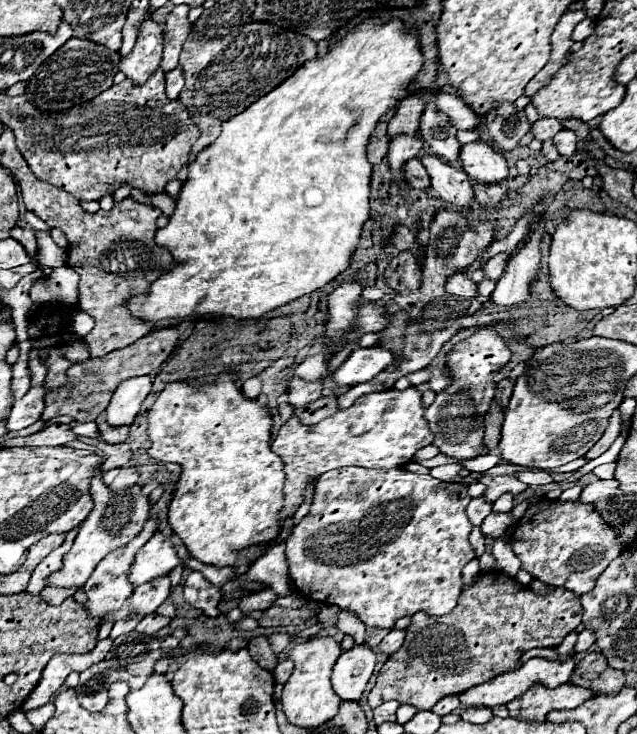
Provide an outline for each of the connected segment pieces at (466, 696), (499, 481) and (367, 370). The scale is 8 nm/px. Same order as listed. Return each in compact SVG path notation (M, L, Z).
M531 658L531 660L527 660L521 668L513 670L513 672L501 674L501 676L489 680L489 682L483 682L483 684L479 684L479 686L473 686L471 690L463 692L463 694L459 696L459 700L461 700L467 708L471 708L471 706L489 706L489 708L493 708L493 706L507 704L507 702L511 702L513 698L521 696L521 694L523 694L529 686L533 686L535 682L541 682L541 684L545 684L545 686L549 686L549 688L555 688L555 686L559 686L559 684L563 684L563 682L569 682L569 676L571 676L573 668L575 668L575 660L573 660L573 658L559 658L559 660Z
M497 476L497 478L493 480L493 484L487 486L487 494L489 494L489 500L495 502L503 492L519 494L519 492L523 492L525 488L527 488L527 484L519 482L519 480L513 478L513 476Z
M359 348L355 350L335 374L331 374L331 380L339 386L355 386L361 382L371 380L375 374L385 370L393 362L393 354L383 348Z

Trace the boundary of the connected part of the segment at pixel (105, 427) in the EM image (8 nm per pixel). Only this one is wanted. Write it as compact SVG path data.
M97 418L97 426L99 426L99 432L101 432L101 436L103 436L103 440L107 444L123 444L123 442L127 442L127 436L129 436L129 428L127 426L113 428L105 420L99 422L99 418Z

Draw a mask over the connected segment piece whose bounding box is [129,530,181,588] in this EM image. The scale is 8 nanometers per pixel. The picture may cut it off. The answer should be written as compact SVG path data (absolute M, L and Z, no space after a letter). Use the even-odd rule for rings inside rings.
M171 530L155 532L151 540L137 552L129 570L129 582L133 588L143 586L159 576L167 576L177 564L181 564L181 558L171 542Z

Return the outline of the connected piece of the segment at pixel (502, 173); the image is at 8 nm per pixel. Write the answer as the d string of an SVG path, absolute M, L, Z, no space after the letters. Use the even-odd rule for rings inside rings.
M471 142L463 146L459 160L469 178L481 184L499 184L509 176L503 154L499 154L485 142Z

